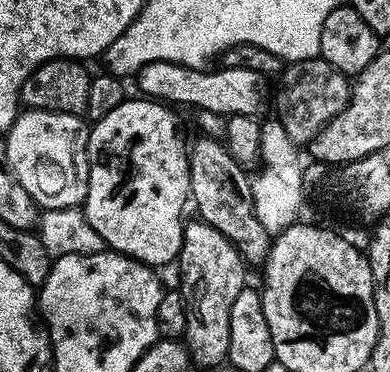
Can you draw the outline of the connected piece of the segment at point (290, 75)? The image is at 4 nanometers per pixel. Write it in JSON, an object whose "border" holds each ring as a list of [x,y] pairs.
{"border":[[[321,58],[314,60],[296,60],[288,63],[283,71],[278,73],[279,89],[273,92],[274,115],[281,122],[285,134],[296,146],[310,145],[315,135],[323,129],[345,106],[351,98],[352,81],[341,70],[329,66]]]}

